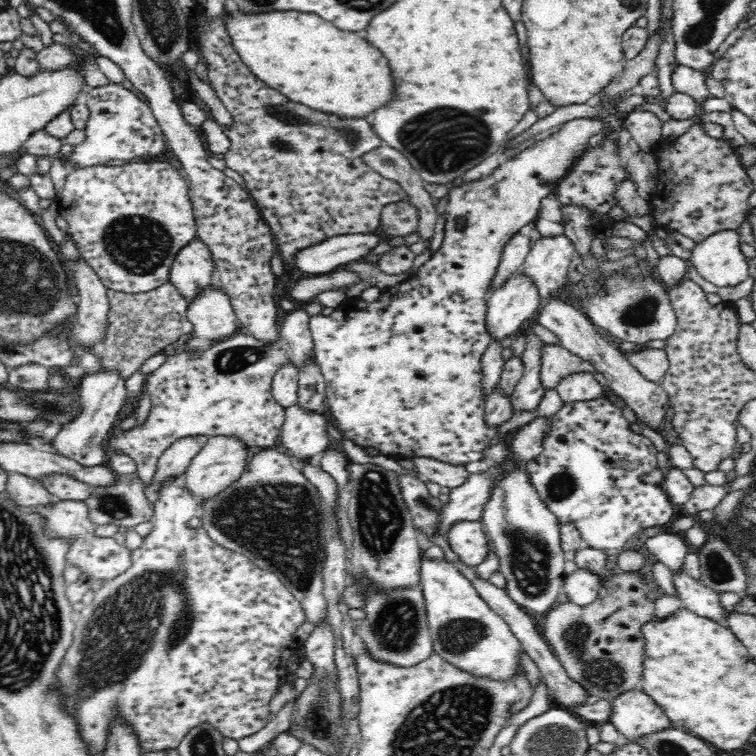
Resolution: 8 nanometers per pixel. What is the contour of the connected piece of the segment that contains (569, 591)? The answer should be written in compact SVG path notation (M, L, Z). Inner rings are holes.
M578 567L572 574L565 576L563 588L568 599L576 604L590 604L599 593L604 578L590 568Z

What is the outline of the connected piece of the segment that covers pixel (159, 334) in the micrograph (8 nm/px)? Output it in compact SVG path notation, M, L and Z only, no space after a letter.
M169 280L145 293L128 294L108 289L107 295L111 310L106 340L93 350L86 350L100 358L100 371L118 369L128 380L147 358L163 352L166 346L193 330L193 324L187 318L188 299Z

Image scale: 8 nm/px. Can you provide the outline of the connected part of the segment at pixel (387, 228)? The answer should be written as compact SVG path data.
M400 201L382 208L380 231L388 240L417 232L418 226L418 210L411 203Z

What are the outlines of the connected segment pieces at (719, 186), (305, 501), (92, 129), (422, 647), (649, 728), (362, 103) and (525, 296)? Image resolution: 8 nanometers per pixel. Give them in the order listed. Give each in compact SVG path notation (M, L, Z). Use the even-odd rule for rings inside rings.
M695 123L676 140L663 139L654 150L658 191L651 201L650 215L657 227L667 228L678 232L695 243L708 238L714 231L722 229L737 230L744 222L751 207L748 198L754 191L752 180L740 164L735 148L724 139L711 137L706 133L705 126Z
M280 447L252 450L240 478L218 496L202 502L201 521L202 528L218 544L246 555L259 567L277 574L300 601L306 621L316 626L318 621L327 618L327 604L323 594L323 564L329 525L325 509L318 489L284 450Z
M111 82L92 88L84 95L84 104L90 109L90 118L86 124L86 140L73 146L72 153L65 162L74 162L73 168L123 163L132 158L156 156L166 148L166 138L152 109L146 100L140 102L131 88Z
M420 587L397 589L389 594L375 593L362 610L366 620L355 623L354 633L361 637L376 659L398 666L414 666L432 654L433 642Z
M640 688L628 690L616 696L612 702L610 723L618 728L623 737L634 740L673 727L662 707Z
M231 7L227 13L228 16L224 19L225 27L242 61L260 81L266 82L270 88L276 88L292 102L348 121L366 118L396 98L396 84L388 58L358 34L338 30L330 22L314 14L244 16L243 13L231 14Z
M520 268L491 290L487 303L490 336L502 340L519 332L522 322L535 317L545 300L541 298L534 277Z

